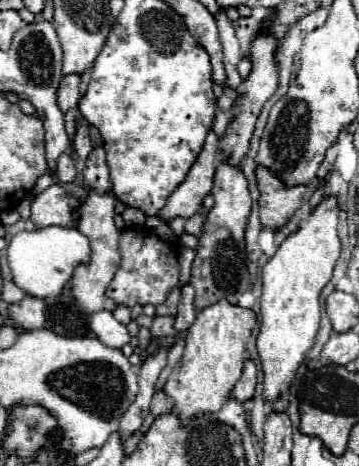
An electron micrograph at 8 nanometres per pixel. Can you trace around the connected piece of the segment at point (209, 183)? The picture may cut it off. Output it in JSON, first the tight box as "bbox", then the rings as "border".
{"bbox":[159,130,219,222],"border":[[[209,130],[205,146],[195,160],[193,168],[189,170],[185,182],[179,184],[179,188],[169,196],[165,208],[159,212],[159,216],[169,222],[171,218],[189,218],[197,212],[203,198],[211,194],[215,186],[215,172],[217,172],[217,158],[219,158],[219,136]]]}

